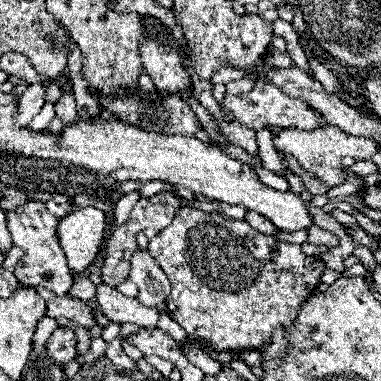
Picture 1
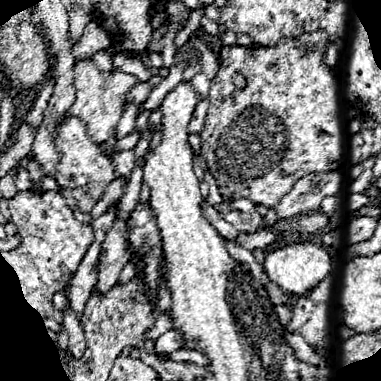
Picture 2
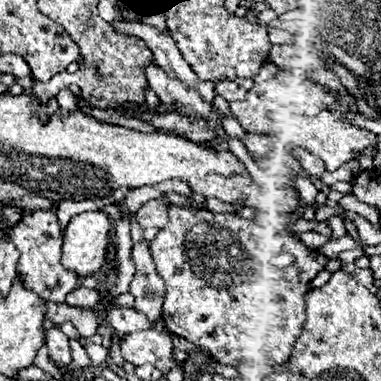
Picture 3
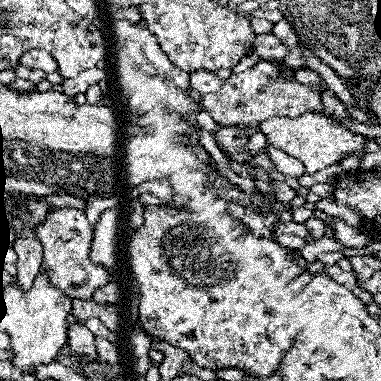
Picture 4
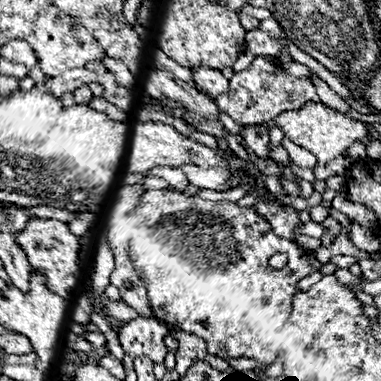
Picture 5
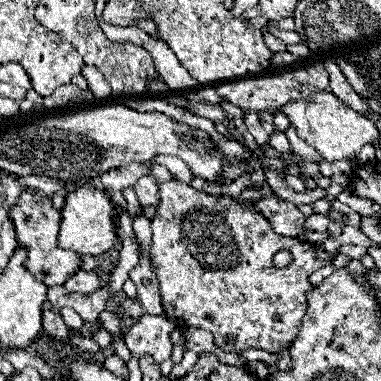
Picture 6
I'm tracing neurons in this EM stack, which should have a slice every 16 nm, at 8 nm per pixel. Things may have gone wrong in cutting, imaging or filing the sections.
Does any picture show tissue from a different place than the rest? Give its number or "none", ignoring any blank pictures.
none

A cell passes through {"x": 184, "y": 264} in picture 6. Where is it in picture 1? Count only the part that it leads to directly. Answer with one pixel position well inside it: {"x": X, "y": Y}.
{"x": 230, "y": 287}

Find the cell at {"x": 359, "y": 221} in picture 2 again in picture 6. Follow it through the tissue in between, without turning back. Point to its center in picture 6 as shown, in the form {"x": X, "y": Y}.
{"x": 53, "y": 323}

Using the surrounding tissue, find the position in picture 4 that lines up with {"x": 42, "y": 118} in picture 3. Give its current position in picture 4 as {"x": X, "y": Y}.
{"x": 68, "y": 115}

